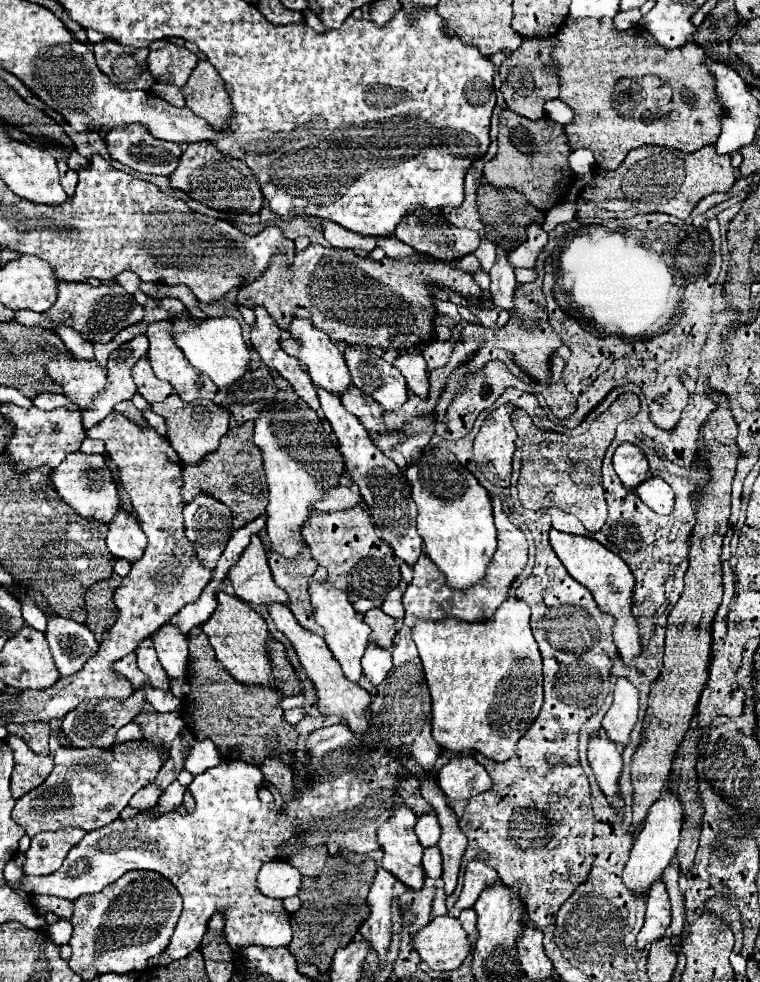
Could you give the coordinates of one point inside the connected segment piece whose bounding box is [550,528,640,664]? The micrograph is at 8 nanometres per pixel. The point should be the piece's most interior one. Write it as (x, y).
(610, 581)

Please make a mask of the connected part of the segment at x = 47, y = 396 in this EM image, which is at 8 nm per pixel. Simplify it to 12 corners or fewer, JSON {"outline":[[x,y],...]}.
{"outline":[[36,394],[32,404],[40,410],[76,408],[64,394]]}

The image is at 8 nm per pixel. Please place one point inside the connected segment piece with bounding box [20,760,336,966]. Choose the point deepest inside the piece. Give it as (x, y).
(212, 856)

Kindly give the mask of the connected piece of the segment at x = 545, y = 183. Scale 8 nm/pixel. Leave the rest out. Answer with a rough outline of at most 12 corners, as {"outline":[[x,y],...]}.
{"outline":[[500,112],[484,178],[542,212],[572,182],[564,126]]}

